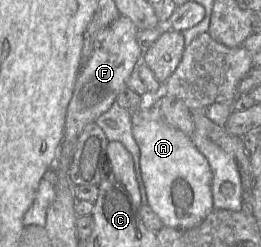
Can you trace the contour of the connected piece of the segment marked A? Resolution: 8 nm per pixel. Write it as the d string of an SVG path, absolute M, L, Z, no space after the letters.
M150 98L132 112L132 134L140 148L140 167L148 204L163 226L189 229L200 224L214 210L211 192L213 175L206 157L196 148L190 136L168 125L158 116Z

